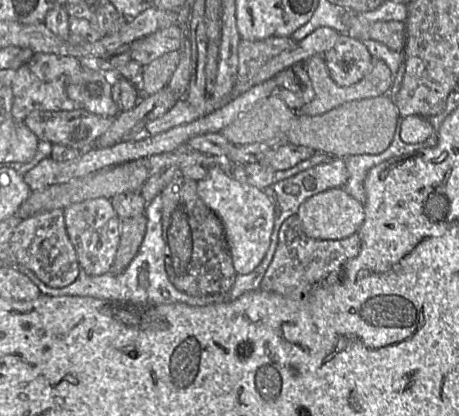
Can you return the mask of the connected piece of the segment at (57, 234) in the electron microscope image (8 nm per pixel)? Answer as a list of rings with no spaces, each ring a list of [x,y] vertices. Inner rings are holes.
[[[64,209],[41,212],[23,220],[11,237],[10,248],[15,257],[14,266],[31,270],[49,287],[63,288],[80,275],[77,254],[66,230]]]

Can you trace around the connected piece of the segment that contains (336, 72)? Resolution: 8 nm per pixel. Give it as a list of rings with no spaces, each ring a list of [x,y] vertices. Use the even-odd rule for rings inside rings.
[[[339,34],[334,47],[324,55],[331,78],[339,86],[350,86],[372,69],[373,57],[365,44],[347,34]]]

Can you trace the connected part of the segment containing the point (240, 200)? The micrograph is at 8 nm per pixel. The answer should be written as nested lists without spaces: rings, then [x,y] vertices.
[[[217,166],[206,168],[208,173],[198,181],[197,195],[220,218],[234,269],[238,275],[246,275],[267,253],[274,230],[275,204],[265,190],[251,186]]]

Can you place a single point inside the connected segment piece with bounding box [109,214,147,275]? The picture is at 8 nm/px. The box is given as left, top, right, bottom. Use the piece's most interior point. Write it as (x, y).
(133, 230)

